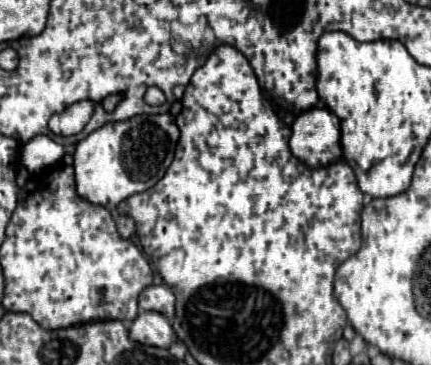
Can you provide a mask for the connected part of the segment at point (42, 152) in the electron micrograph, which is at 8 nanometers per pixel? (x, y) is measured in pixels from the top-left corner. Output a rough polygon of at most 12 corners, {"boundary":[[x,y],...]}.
{"boundary":[[48,136],[22,146],[22,164],[40,172],[60,162],[64,148]]}

